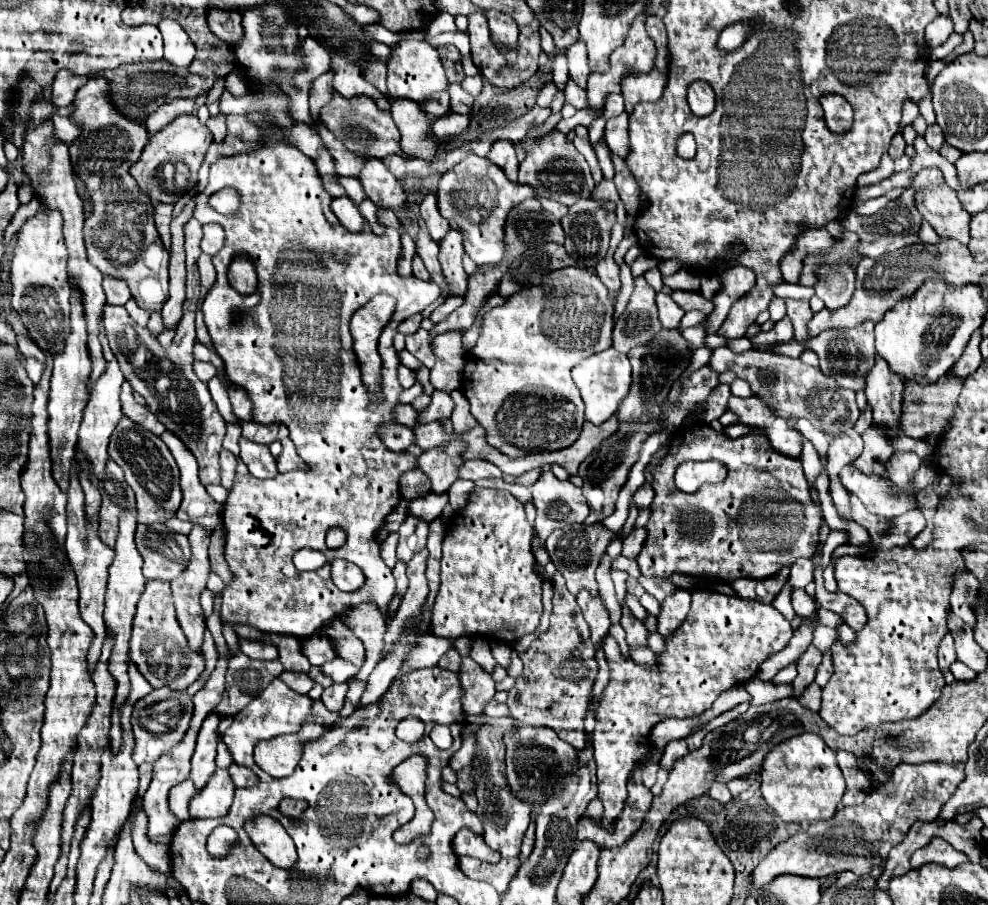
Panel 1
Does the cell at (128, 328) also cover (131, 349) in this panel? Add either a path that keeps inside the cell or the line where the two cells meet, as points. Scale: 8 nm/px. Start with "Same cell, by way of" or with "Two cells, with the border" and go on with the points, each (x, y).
Same cell, by way of (131, 339)

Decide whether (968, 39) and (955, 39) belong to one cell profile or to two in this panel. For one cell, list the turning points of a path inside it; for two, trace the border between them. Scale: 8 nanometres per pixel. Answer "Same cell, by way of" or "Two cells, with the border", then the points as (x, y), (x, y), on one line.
Two cells, with the border (946, 59), (951, 53), (953, 53), (953, 51), (955, 51), (955, 49), (960, 44), (962, 44), (963, 35)

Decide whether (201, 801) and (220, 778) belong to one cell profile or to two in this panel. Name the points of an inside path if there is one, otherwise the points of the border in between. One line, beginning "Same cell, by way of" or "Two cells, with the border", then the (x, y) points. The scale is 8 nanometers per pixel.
Same cell, by way of (214, 791)

